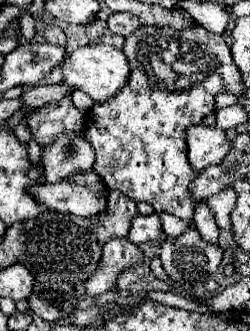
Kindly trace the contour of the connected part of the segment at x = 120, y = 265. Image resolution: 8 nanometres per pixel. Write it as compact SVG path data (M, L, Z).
M116 238L104 244L102 262L96 270L96 274L86 280L86 292L92 296L98 296L102 292L108 292L114 288L116 278L122 274L124 268L130 268L134 264L142 262L142 254L136 244L132 244L128 238Z

